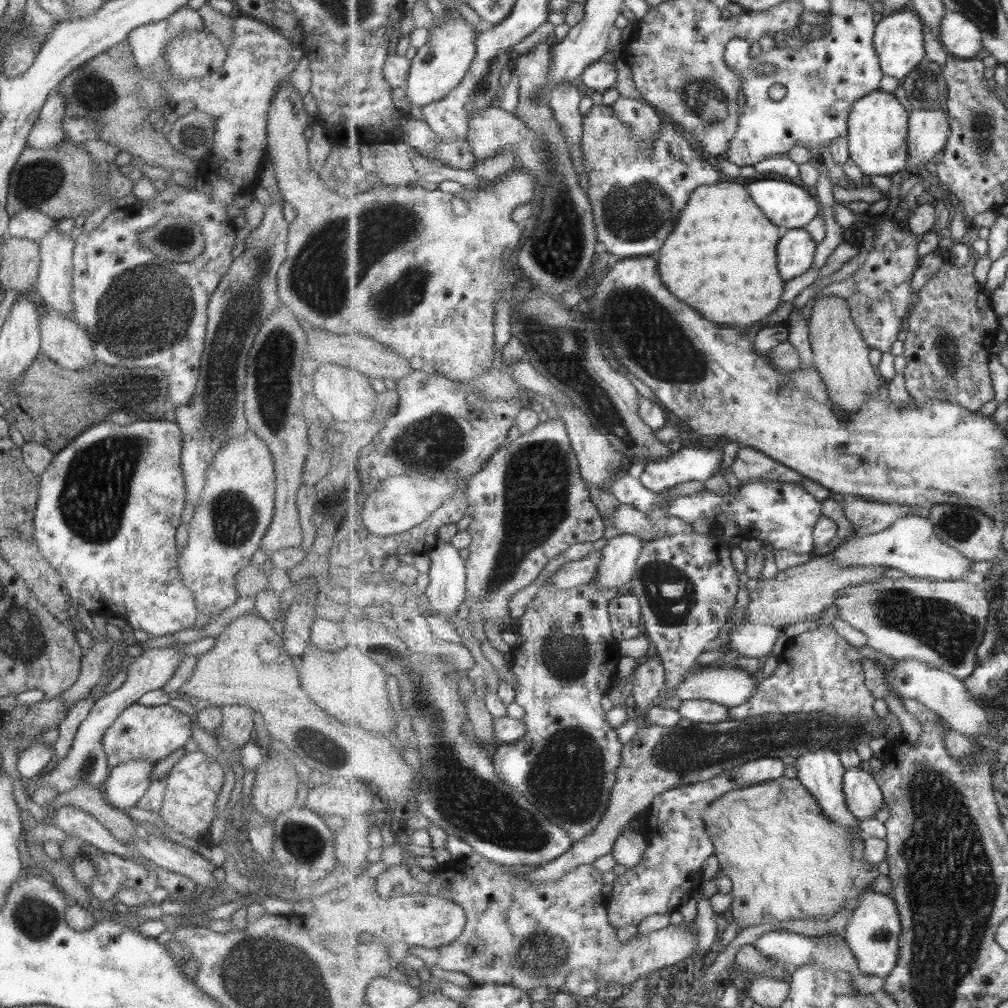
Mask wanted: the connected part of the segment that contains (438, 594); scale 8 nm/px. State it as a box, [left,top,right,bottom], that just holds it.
[427,543,468,620]

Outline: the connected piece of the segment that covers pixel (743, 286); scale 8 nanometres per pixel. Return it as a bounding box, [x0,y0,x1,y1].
[659,180,786,329]

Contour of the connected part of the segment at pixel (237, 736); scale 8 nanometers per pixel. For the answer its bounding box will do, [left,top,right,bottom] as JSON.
[218,705,255,748]

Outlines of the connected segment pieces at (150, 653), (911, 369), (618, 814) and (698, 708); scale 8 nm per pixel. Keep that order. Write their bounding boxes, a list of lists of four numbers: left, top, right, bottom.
[[30,645,184,794],[904,252,1002,412],[525,724,684,883],[678,700,732,724]]

